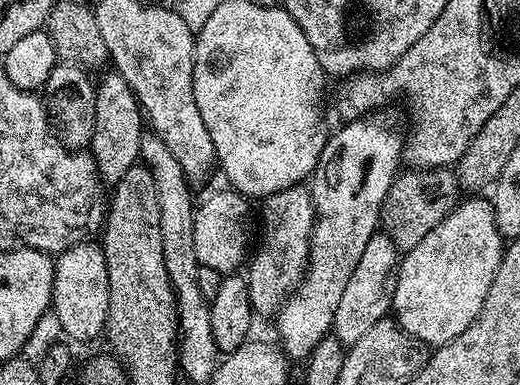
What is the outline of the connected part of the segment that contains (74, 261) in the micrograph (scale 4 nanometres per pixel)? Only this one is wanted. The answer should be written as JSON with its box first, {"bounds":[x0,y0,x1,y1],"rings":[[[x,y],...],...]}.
{"bounds":[51,240,109,343],"rings":[[[84,240],[78,246],[70,246],[55,258],[55,279],[51,293],[53,315],[59,321],[59,326],[68,334],[66,337],[72,343],[91,342],[95,337],[102,335],[107,328],[109,316],[109,272],[105,268],[103,247],[98,241]]]}

